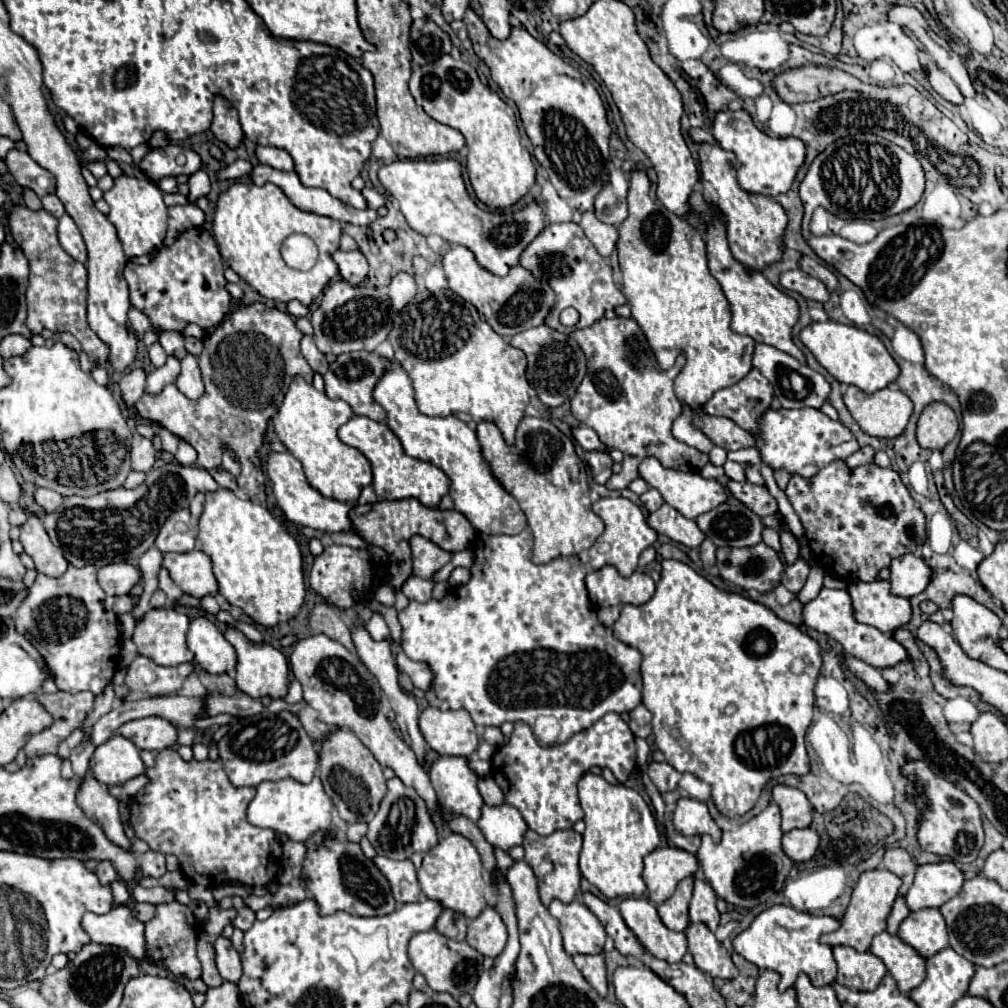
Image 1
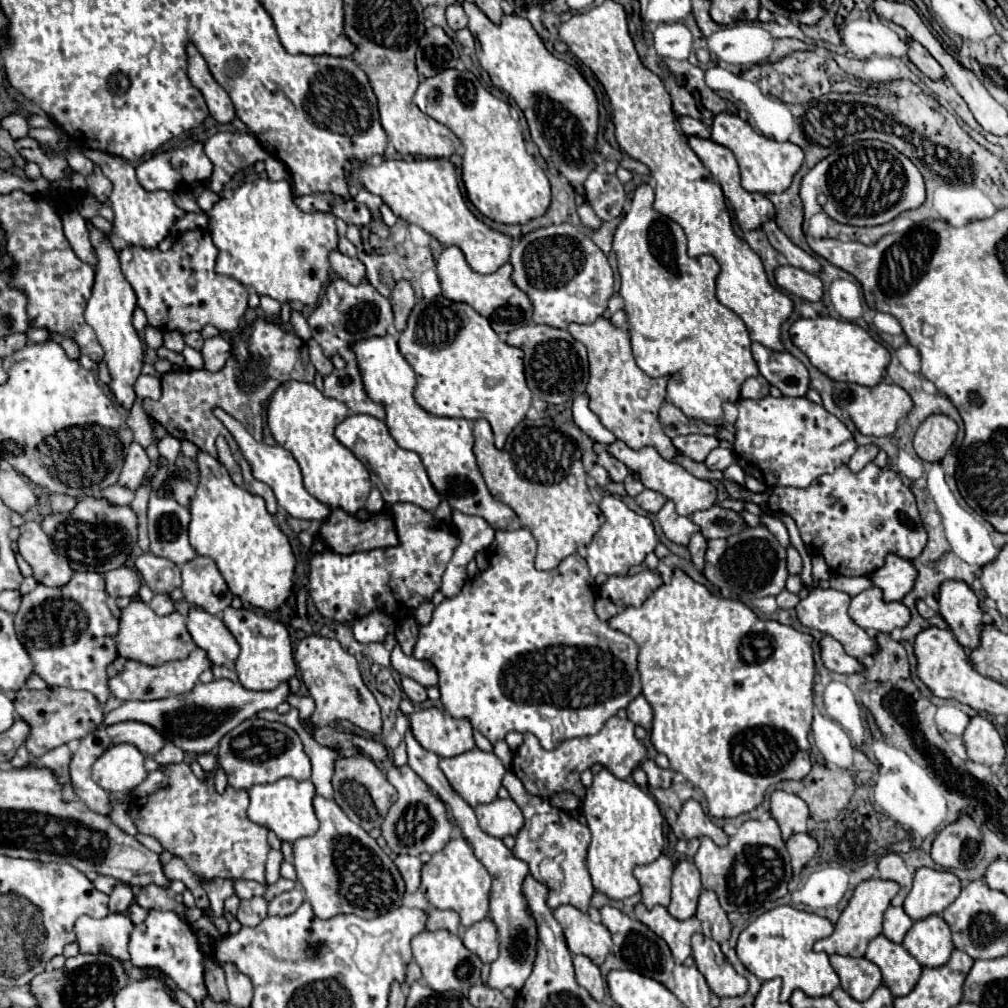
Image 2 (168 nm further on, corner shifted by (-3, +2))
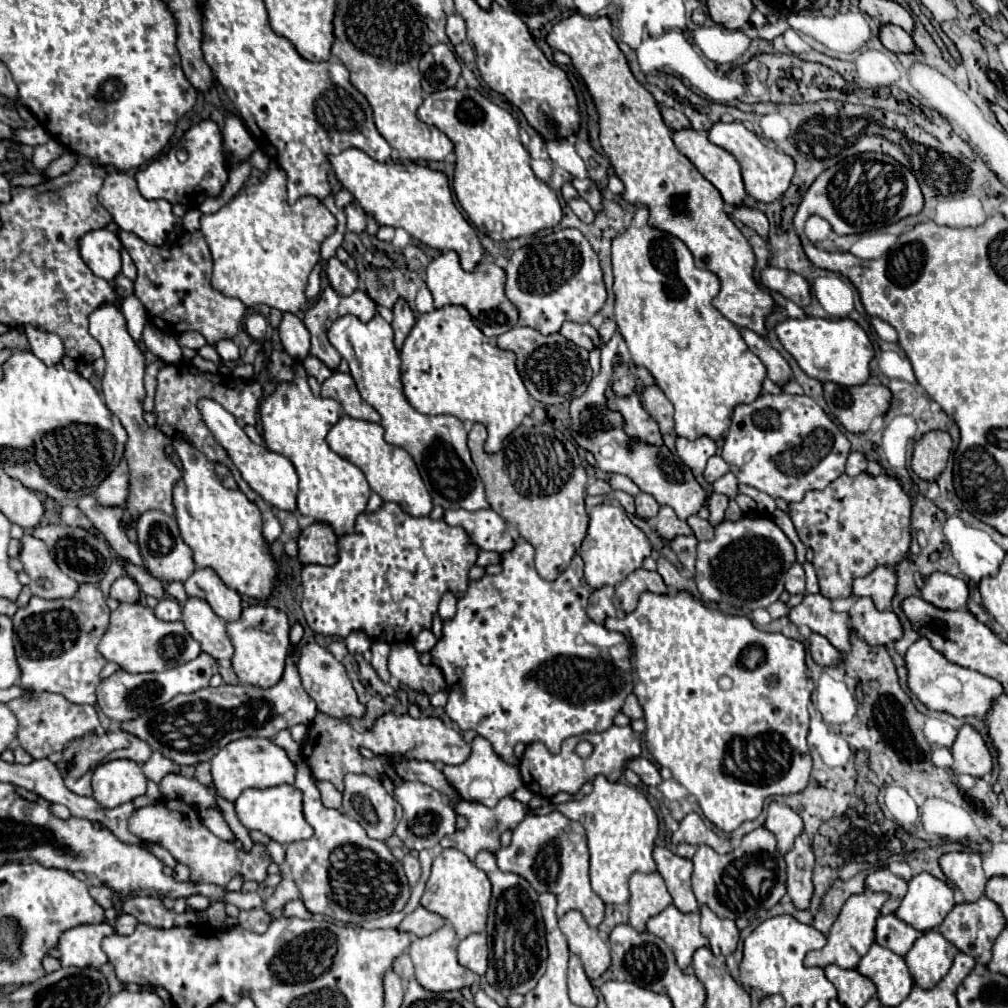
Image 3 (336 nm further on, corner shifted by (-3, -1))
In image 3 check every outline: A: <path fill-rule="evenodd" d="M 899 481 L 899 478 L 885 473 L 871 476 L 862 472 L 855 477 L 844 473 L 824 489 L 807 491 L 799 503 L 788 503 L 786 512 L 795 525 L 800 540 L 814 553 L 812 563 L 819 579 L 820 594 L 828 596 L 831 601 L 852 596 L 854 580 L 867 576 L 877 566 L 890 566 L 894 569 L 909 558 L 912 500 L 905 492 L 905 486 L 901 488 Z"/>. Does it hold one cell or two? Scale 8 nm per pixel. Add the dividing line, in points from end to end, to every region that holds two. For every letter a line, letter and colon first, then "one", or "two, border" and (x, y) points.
A: one

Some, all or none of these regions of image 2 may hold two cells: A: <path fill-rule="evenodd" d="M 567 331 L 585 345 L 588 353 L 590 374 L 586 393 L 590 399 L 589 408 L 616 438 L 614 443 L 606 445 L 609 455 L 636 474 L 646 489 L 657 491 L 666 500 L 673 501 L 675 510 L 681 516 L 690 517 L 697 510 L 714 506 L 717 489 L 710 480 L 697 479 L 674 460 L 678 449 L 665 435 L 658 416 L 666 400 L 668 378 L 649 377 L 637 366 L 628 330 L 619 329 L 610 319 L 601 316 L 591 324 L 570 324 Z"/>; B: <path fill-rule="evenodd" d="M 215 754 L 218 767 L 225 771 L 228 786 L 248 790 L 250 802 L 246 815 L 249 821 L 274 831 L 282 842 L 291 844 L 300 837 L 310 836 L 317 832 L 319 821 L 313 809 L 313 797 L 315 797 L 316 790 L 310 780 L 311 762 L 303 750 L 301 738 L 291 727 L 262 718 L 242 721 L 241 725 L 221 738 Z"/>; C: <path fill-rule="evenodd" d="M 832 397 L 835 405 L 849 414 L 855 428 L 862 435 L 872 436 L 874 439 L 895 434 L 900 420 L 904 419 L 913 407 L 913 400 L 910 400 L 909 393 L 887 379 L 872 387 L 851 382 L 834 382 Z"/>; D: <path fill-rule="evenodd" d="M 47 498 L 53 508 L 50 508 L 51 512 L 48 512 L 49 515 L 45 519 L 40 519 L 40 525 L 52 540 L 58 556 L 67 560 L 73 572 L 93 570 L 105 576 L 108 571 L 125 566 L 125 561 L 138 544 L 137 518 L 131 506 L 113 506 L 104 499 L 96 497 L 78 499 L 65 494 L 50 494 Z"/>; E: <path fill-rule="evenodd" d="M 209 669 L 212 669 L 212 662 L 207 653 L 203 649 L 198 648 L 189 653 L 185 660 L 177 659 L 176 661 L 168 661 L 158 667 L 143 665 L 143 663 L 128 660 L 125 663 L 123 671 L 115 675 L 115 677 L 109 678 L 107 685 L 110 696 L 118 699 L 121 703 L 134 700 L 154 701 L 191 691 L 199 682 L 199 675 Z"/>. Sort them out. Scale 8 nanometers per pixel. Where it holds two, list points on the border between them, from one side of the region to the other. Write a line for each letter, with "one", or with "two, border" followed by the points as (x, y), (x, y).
A: two, border (616, 440), (622, 440), (633, 449), (650, 445), (664, 458), (673, 460)
B: two, border (309, 780), (296, 780), (284, 776), (273, 782), (254, 784), (248, 790)
C: one
D: two, border (79, 499), (68, 512), (51, 512)
E: one

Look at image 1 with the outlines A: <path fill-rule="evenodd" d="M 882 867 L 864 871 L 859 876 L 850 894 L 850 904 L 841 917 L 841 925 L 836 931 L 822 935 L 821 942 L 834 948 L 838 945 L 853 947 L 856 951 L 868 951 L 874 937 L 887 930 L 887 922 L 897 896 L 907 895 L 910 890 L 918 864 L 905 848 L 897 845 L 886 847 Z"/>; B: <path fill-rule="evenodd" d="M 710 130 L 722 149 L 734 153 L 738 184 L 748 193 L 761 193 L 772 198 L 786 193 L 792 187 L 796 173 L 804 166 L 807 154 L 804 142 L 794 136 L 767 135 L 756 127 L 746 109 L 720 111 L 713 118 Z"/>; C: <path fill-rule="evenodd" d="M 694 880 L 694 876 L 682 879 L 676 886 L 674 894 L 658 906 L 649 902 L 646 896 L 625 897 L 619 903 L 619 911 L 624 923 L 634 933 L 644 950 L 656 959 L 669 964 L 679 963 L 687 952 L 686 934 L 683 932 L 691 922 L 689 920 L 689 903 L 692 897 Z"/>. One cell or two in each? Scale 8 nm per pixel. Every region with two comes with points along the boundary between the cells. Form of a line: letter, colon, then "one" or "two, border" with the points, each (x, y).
A: two, border (882, 867), (891, 870), (900, 879), (899, 895)
B: one
C: two, border (656, 906), (655, 909), (659, 919), (671, 930), (682, 932)

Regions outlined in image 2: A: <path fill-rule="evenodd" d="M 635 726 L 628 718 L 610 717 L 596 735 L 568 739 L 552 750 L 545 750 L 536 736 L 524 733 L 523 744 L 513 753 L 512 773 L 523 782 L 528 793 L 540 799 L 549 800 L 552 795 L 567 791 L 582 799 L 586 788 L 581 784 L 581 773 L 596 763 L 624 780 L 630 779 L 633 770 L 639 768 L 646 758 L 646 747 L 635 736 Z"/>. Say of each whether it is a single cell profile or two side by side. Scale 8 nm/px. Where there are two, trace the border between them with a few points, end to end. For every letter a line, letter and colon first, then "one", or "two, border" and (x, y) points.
A: one

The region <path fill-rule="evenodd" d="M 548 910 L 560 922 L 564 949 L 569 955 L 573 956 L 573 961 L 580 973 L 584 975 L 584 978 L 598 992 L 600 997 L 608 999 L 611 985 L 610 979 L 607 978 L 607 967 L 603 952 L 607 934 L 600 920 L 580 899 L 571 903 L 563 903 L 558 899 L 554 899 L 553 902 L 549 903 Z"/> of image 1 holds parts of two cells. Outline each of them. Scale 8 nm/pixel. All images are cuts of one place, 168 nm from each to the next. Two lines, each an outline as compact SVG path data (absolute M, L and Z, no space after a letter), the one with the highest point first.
M554 899L549 903L548 910L560 922L563 946L569 955L603 953L606 931L580 899L571 903Z
M604 952L595 955L576 954L573 955L573 961L591 987L598 992L598 995L608 999L611 985L610 979L607 978Z

